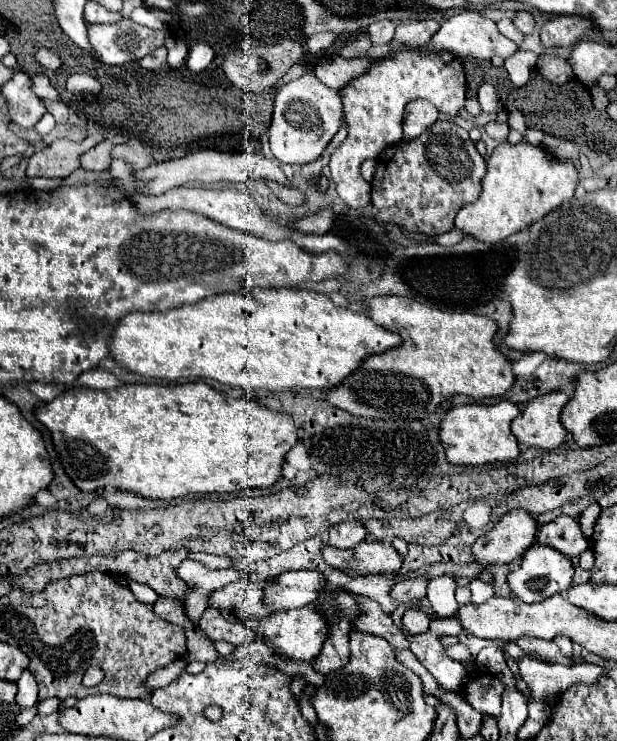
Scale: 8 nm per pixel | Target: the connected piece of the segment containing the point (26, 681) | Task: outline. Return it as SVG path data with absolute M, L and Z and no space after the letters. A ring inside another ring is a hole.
M25 669L25 673L19 677L17 685L19 685L19 695L17 695L19 707L31 707L39 701L39 683L29 669Z

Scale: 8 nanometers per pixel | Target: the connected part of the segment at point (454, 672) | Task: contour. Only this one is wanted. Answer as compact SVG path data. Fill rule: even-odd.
M443 617L439 621L431 621L429 631L415 635L411 639L409 649L415 653L415 657L425 665L425 669L435 677L437 685L443 691L459 691L459 687L465 683L467 671L461 663L453 661L445 649L439 643L439 637L445 633L459 633L461 625L457 623L457 617Z

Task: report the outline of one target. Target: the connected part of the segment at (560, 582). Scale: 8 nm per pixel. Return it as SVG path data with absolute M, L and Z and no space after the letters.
M533 545L521 559L521 567L517 571L511 571L509 575L509 587L513 595L517 595L521 601L537 603L545 597L551 597L555 593L565 593L573 585L575 565L569 557L561 557L555 549L549 549L545 545Z

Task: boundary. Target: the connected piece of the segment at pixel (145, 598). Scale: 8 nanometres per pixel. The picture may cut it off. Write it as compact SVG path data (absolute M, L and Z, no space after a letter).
M127 581L127 587L133 591L133 595L139 599L139 601L143 601L143 603L155 603L157 601L157 593L149 587L149 585L141 585L141 583L137 583L137 581Z

